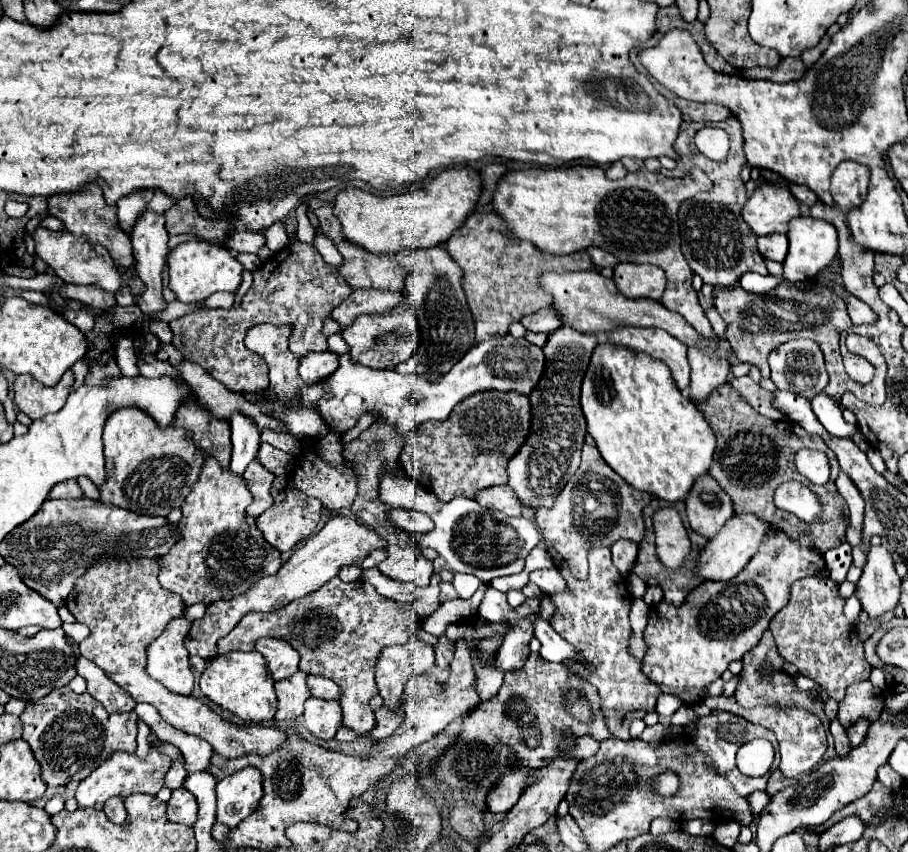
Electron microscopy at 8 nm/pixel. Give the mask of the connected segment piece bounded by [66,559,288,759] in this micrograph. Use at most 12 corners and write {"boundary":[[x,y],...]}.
{"boundary":[[106,559],[66,607],[78,645],[134,701],[218,755],[270,755],[274,725],[236,725],[146,675],[184,611],[150,559]]}

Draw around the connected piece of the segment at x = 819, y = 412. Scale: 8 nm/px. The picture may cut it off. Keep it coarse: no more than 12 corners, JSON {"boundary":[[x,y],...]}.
{"boundary":[[822,393],[812,399],[818,421],[836,437],[858,431],[840,405]]}

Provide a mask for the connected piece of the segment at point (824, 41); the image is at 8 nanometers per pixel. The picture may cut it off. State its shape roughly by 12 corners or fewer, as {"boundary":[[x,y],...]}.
{"boundary":[[824,35],[816,47],[804,49],[800,59],[804,65],[812,65],[820,59],[830,43]]}

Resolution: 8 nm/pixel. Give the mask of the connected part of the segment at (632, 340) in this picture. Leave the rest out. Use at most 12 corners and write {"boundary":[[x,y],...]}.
{"boundary":[[614,327],[606,343],[646,353],[690,383],[686,345],[662,329]]}

